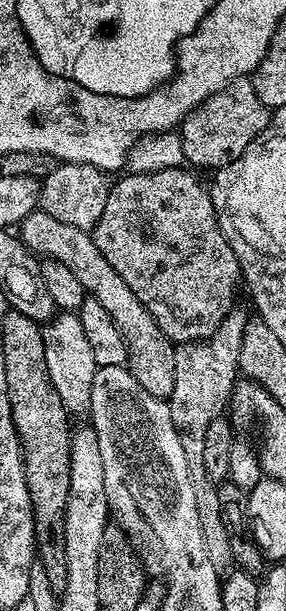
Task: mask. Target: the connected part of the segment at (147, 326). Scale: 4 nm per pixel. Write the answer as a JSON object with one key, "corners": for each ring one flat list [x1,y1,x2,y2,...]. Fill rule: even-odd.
{"corners":[[38,210,21,220,19,237,30,252,46,252,50,261,67,266,67,270,71,270,71,274,79,278,86,293,93,296,95,302,99,302,99,306,107,310,107,314,111,314,111,322,115,322,119,334,123,334,129,355,127,367,135,382,139,382,139,386,143,386,147,394,168,398,175,386,175,345,167,339,163,330,159,330,147,306,143,306,143,302,135,298,131,286,127,286,127,282,119,278,119,272,111,266,111,262,107,262,107,258,99,254,99,246,95,246,92,235,75,226,67,226,67,222,59,222,59,218,51,218,51,214]]}

